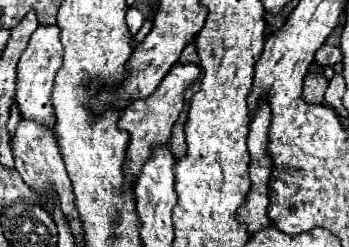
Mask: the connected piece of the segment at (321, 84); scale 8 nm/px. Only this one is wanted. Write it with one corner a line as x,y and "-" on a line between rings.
308,73
304,77
304,91
302,91
302,99
306,103
314,103
320,105
324,103
324,93
328,89
328,79
322,73

